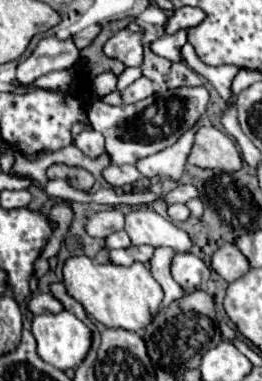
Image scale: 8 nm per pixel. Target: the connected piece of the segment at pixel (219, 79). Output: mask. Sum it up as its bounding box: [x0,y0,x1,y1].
[181,42,239,106]

